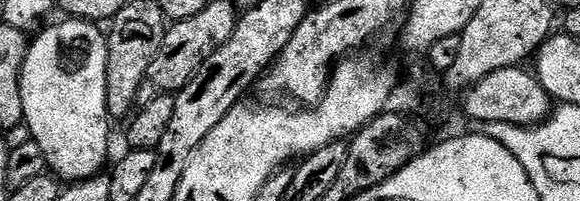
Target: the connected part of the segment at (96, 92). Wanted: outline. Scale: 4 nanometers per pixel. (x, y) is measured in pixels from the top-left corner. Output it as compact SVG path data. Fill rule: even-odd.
M65 17L62 20L62 23L53 23L50 27L42 26L40 28L42 31L37 36L35 34L32 36L29 48L25 54L25 60L23 61L23 69L21 70L21 100L23 101L23 113L25 114L23 123L26 128L29 126L29 131L27 131L28 138L33 139L35 145L39 145L39 149L43 149L46 168L58 180L70 184L81 183L85 179L91 179L95 175L102 174L110 162L109 123L111 124L111 116L107 109L107 53L109 52L109 40L106 32L97 28L100 26L96 22L72 17Z

